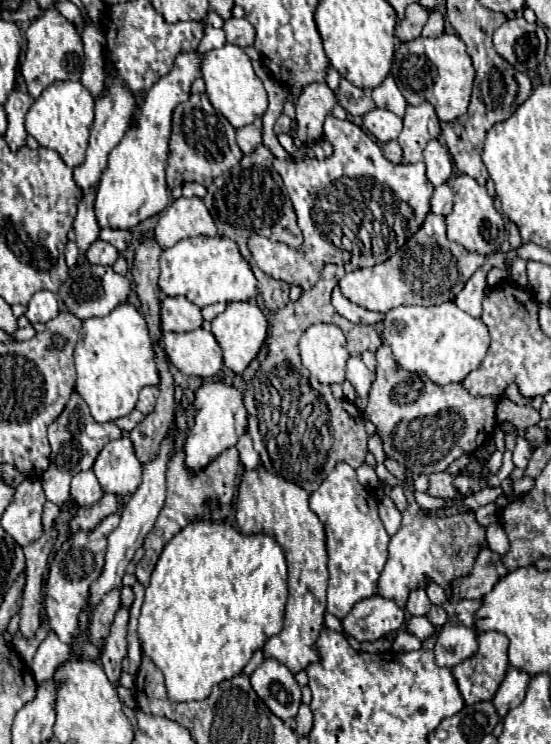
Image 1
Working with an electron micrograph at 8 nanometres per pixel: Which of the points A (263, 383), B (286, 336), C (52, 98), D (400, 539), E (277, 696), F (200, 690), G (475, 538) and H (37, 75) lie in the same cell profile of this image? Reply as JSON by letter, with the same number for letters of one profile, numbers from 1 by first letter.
{"A":1,"B":1,"C":2,"D":3,"E":4,"F":5,"G":3,"H":6}

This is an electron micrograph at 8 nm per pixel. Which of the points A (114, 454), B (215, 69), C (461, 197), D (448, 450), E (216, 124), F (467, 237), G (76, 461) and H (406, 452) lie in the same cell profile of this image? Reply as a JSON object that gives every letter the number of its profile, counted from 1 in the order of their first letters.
{"A":1,"B":2,"C":3,"D":4,"E":5,"F":3,"G":6,"H":4}

